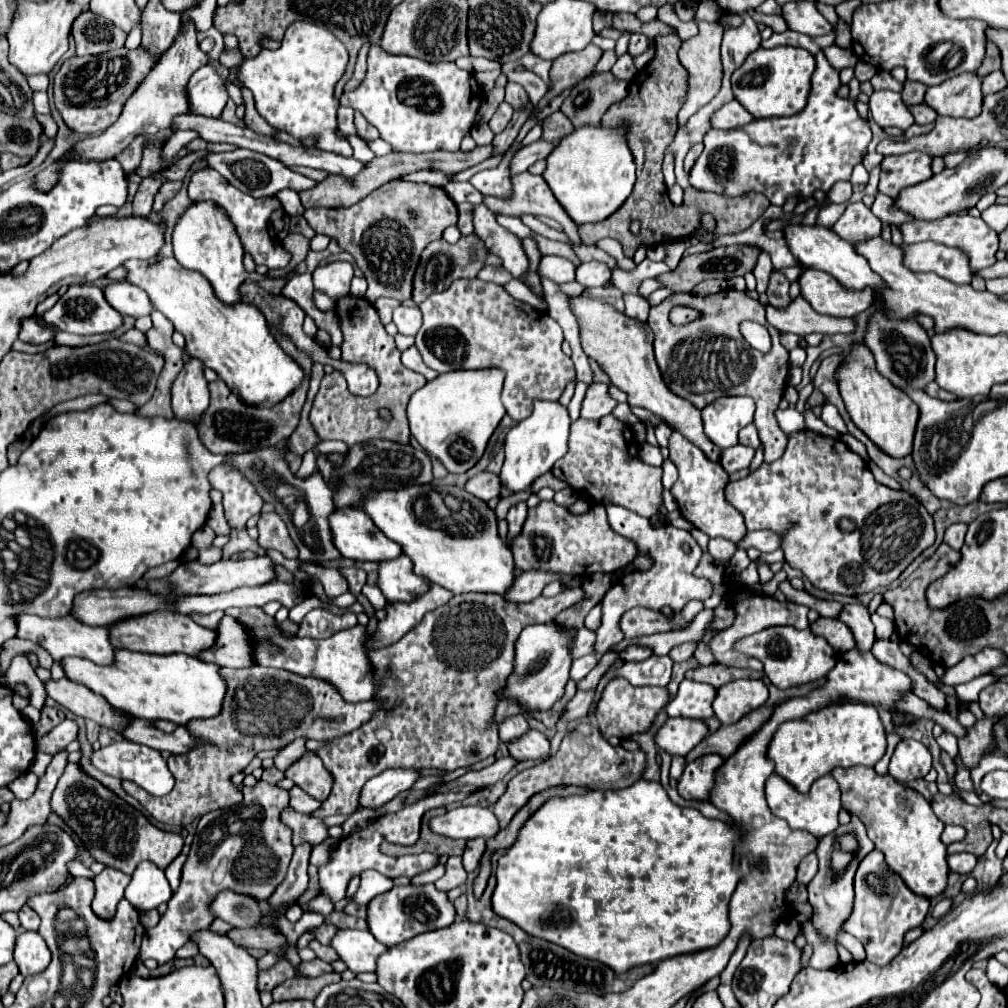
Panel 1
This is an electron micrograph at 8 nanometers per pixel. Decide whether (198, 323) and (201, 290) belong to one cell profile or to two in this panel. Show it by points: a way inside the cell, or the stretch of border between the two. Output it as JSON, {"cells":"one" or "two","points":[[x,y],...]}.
{"cells":"one","points":[[195,322]]}

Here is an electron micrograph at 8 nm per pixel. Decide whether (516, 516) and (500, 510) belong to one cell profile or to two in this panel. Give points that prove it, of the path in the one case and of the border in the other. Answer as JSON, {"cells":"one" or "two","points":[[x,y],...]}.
{"cells":"two","points":[[506,519],[507,512],[509,512],[509,508],[511,508],[511,506],[515,506],[515,504],[519,504],[519,502],[526,502]]}

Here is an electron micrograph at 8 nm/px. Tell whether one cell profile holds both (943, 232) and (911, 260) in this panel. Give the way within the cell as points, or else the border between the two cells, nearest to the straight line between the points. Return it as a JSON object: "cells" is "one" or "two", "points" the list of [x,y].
{"cells":"two","points":[[904,243],[916,244],[922,241],[933,241],[950,247],[959,248],[959,250],[962,250],[967,255],[969,268],[973,273]]}

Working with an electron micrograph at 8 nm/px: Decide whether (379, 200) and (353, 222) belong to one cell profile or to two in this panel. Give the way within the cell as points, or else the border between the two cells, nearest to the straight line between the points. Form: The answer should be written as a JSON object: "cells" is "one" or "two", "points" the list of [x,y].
{"cells":"one","points":[[366,211]]}

